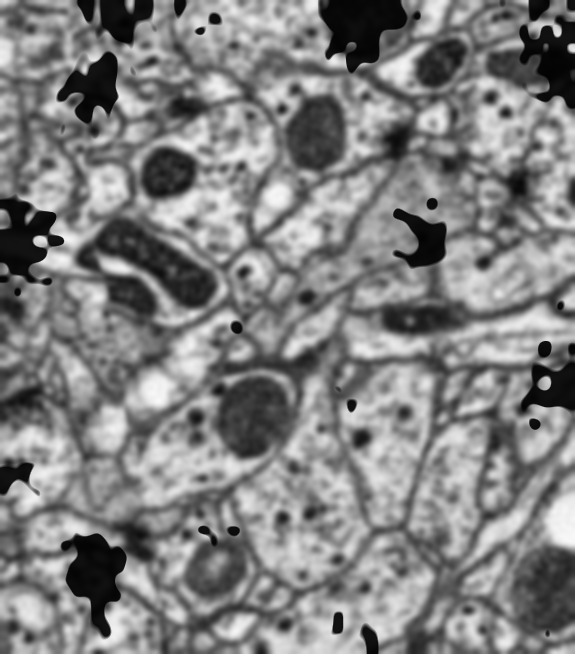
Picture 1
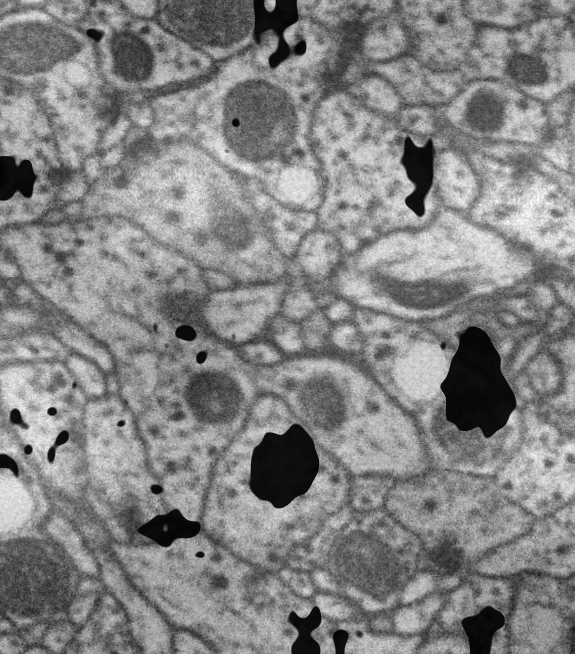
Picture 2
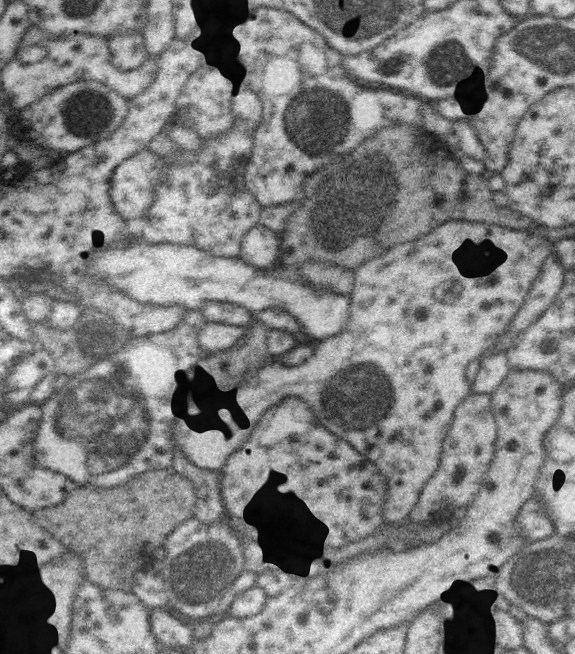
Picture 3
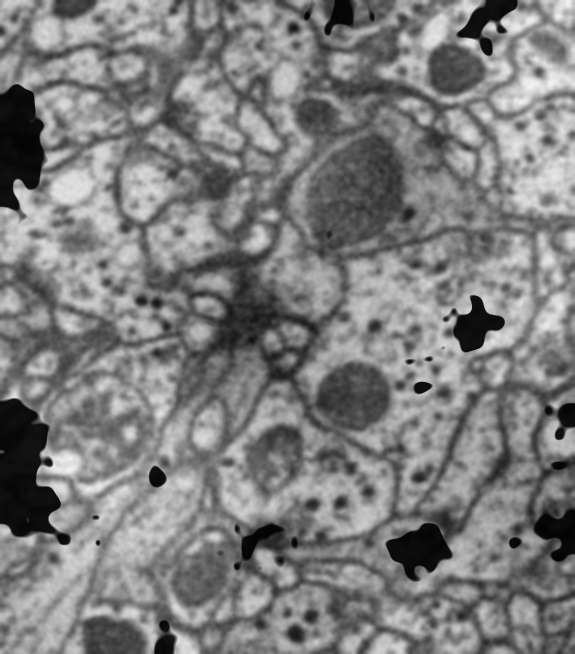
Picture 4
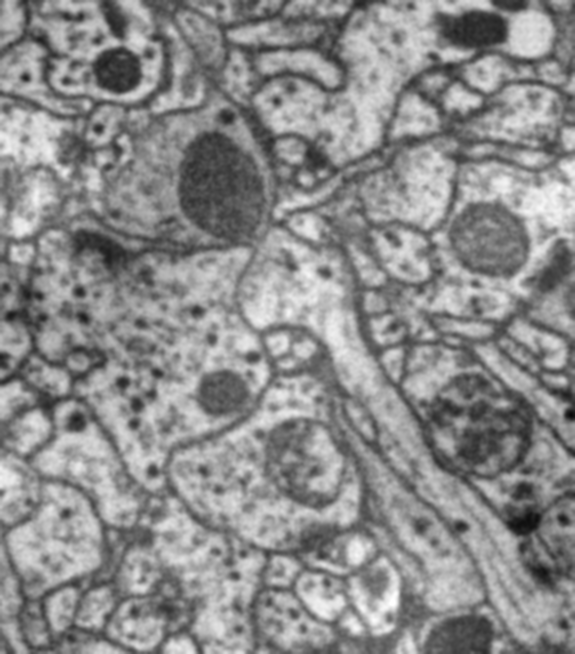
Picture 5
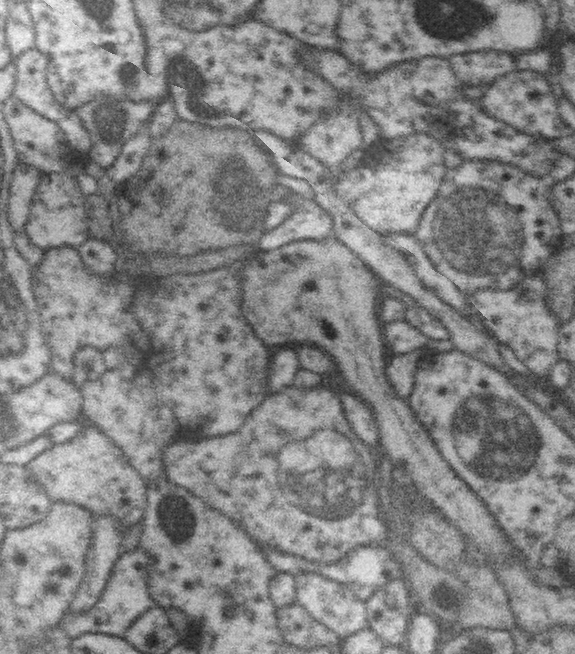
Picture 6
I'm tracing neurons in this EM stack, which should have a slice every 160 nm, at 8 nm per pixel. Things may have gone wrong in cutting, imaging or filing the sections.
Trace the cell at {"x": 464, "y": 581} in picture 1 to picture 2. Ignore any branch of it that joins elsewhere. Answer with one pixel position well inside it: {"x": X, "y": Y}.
{"x": 59, "y": 530}

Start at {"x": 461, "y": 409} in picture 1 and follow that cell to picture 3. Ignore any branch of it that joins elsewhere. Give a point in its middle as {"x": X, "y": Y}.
{"x": 493, "y": 369}

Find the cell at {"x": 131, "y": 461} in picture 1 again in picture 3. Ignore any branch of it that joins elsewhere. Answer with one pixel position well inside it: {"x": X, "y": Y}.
{"x": 387, "y": 385}

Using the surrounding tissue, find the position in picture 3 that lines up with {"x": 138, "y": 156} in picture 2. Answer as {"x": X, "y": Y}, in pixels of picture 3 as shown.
{"x": 436, "y": 156}

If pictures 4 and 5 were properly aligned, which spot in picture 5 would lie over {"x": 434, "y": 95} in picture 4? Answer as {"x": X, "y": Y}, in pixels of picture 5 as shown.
{"x": 140, "y": 95}

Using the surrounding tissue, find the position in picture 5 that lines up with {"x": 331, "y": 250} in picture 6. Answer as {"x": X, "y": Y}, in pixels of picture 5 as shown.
{"x": 320, "y": 240}

